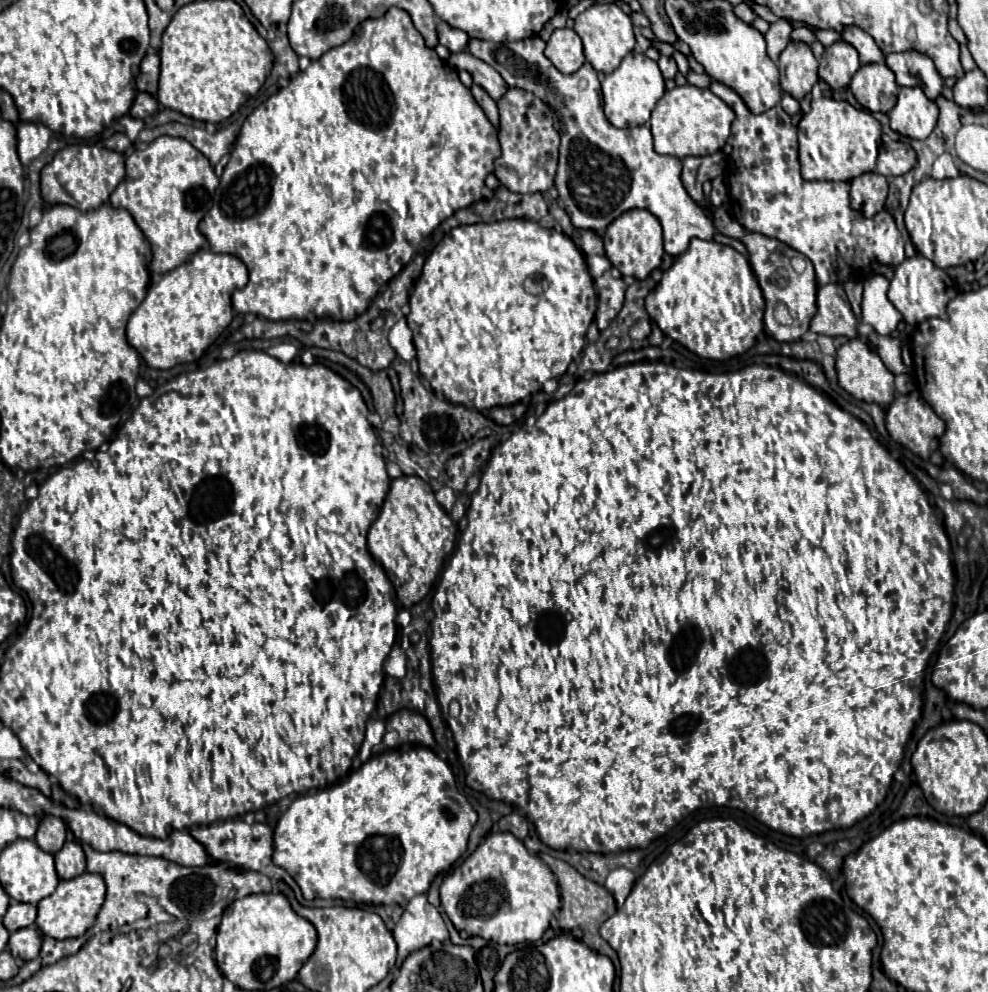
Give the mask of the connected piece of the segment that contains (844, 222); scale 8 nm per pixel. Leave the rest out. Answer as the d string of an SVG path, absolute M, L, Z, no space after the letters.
M712 81L710 91L736 113L728 139L732 151L724 179L730 189L732 213L746 231L778 239L806 255L814 265L818 285L866 279L864 269L870 269L874 263L896 267L906 259L892 213L882 209L868 219L862 211L852 209L850 183L806 181L800 175L798 129L780 105L756 115L730 87Z

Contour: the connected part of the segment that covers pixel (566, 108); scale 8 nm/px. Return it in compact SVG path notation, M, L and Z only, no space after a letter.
M540 37L508 41L502 45L470 39L468 49L474 57L492 65L508 85L532 89L536 97L552 107L556 129L560 129L562 137L556 173L556 189L560 193L558 203L568 211L574 227L602 231L624 211L638 207L648 209L658 217L664 229L664 251L674 257L688 249L692 237L712 239L716 229L710 217L706 217L706 213L690 199L682 185L682 161L672 155L656 153L648 127L616 129L606 119L598 73L590 63L584 63L574 75L562 75L546 59L544 41Z

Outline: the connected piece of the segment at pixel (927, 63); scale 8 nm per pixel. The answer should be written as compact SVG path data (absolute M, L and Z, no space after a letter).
M916 49L904 53L888 53L886 65L896 73L896 83L904 87L920 85L930 99L942 93L942 77L936 73L932 59Z

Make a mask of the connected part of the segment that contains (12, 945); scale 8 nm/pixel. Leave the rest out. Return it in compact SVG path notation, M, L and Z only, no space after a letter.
M36 927L18 929L10 935L10 941L8 941L10 953L22 961L36 959L40 953L40 945L42 945L42 939L40 939L40 933Z

